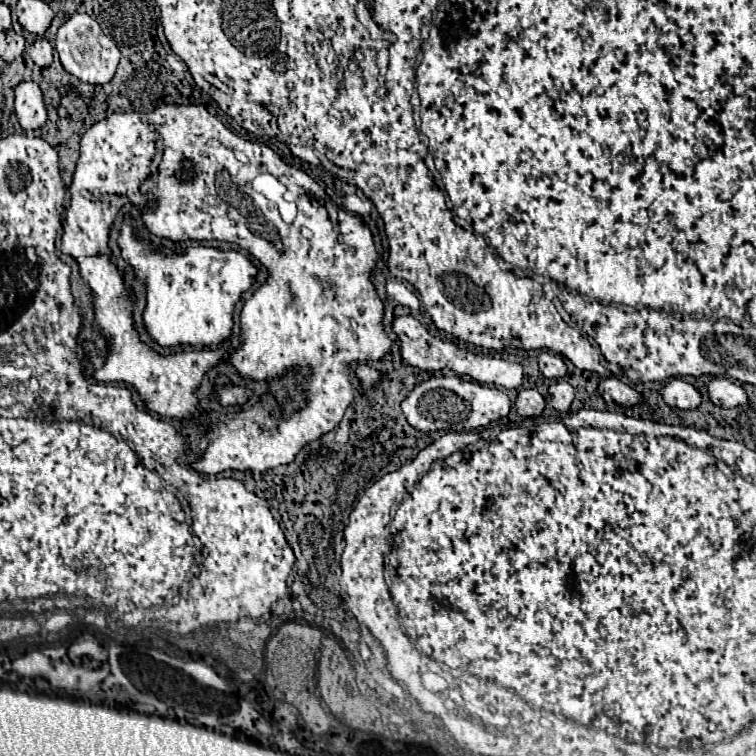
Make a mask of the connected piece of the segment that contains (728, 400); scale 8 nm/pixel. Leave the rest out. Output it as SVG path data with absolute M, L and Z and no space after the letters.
M713 379L709 383L709 399L719 407L737 407L747 403L747 393L739 383L729 379Z

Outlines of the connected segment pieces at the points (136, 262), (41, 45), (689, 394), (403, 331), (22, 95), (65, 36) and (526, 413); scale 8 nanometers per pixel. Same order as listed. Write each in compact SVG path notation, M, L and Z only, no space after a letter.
M129 215L123 217L117 245L125 263L131 265L135 279L145 285L143 325L157 345L211 347L231 339L235 303L259 273L249 257L233 249L223 251L217 247L187 247L183 255L177 255L175 249L157 249L155 243L139 237L135 221Z
M39 37L39 39L31 45L29 55L31 55L31 59L33 59L35 65L39 65L39 67L49 67L51 61L53 61L53 47L51 47L51 43L49 43L45 37Z
M671 379L663 389L663 401L677 409L697 409L701 405L701 393L687 381Z
M411 315L395 317L391 327L393 327L393 331L395 331L397 339L399 339L401 359L409 367L417 367L421 371L449 369L449 371L453 371L457 375L469 375L471 379L475 379L479 383L489 383L489 385L505 387L505 389L521 387L523 367L519 363L511 363L511 361L495 359L495 357L483 357L483 355L475 355L475 353L471 353L467 349L459 349L455 343L447 343L447 341L441 341L441 339L429 335L429 331Z
M25 81L15 89L15 115L23 131L35 131L45 125L47 109L37 83Z
M75 13L75 15L71 15L69 21L65 21L59 27L59 31L55 35L55 51L59 53L61 65L65 67L67 73L71 73L73 77L77 77L85 83L91 83L91 85L109 83L115 75L115 69L117 69L119 57L121 57L117 43L111 37L107 37L103 33L103 29L99 27L99 23L93 17L89 17L87 13Z
M521 389L515 401L517 413L521 417L535 417L541 415L545 409L545 399L541 397L541 393L537 389Z

